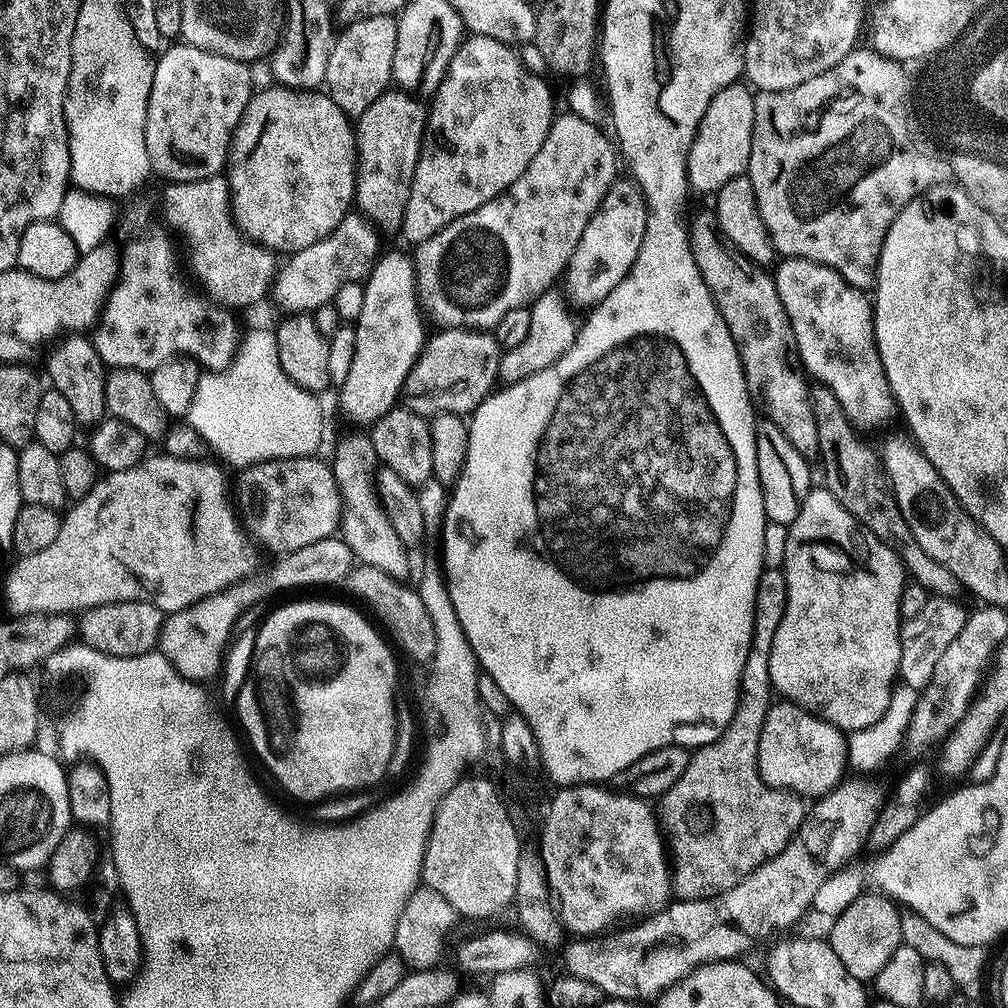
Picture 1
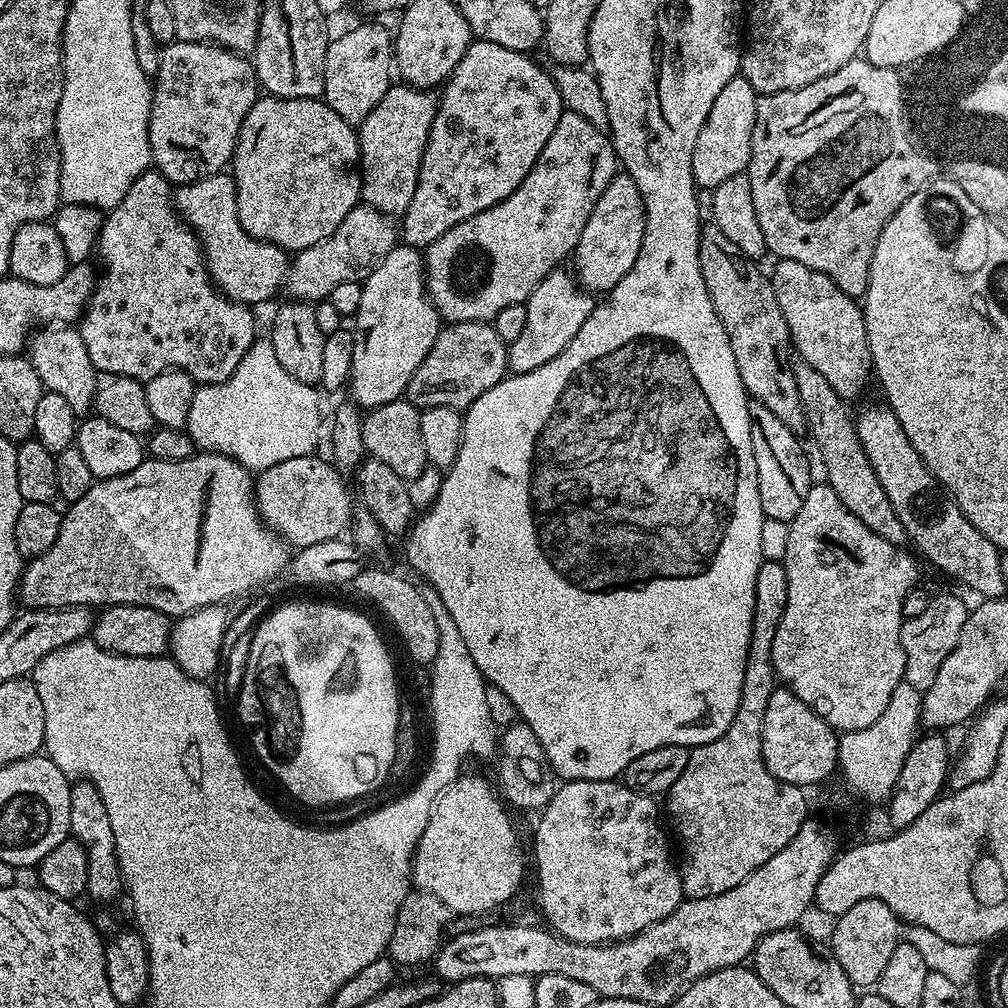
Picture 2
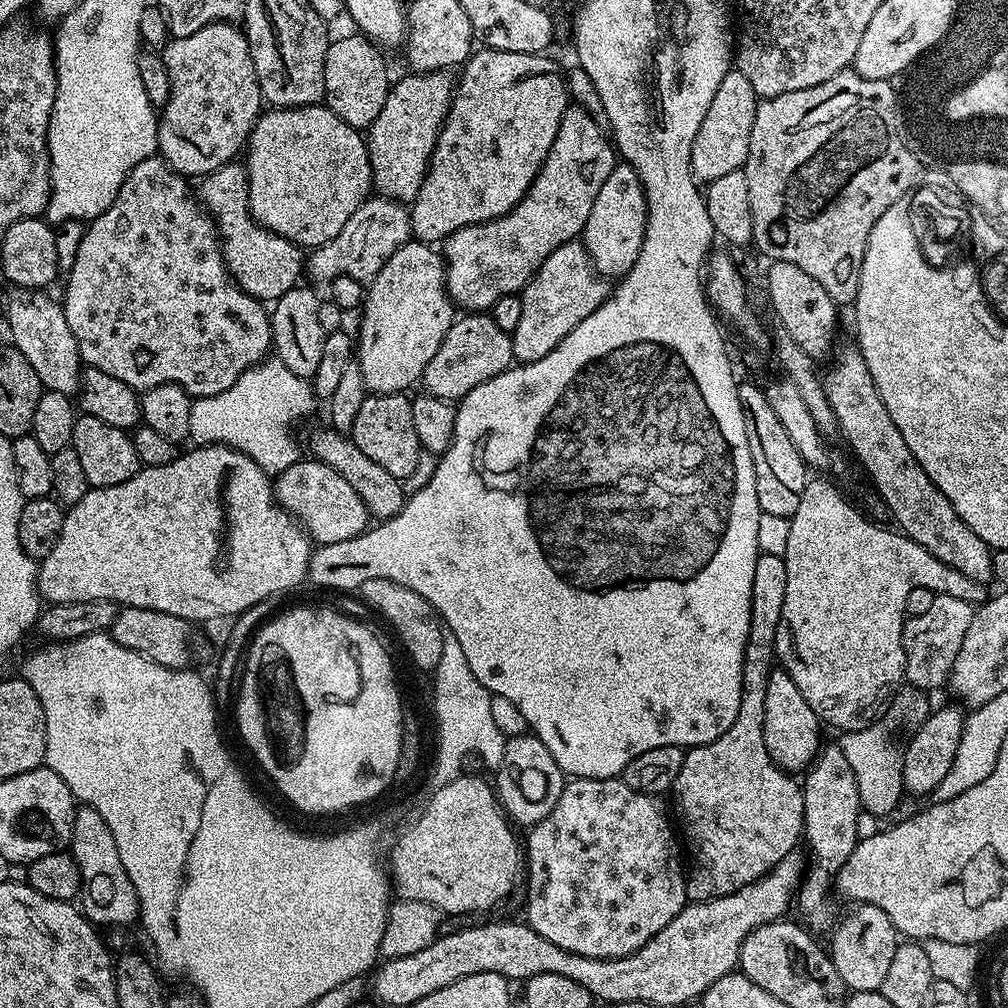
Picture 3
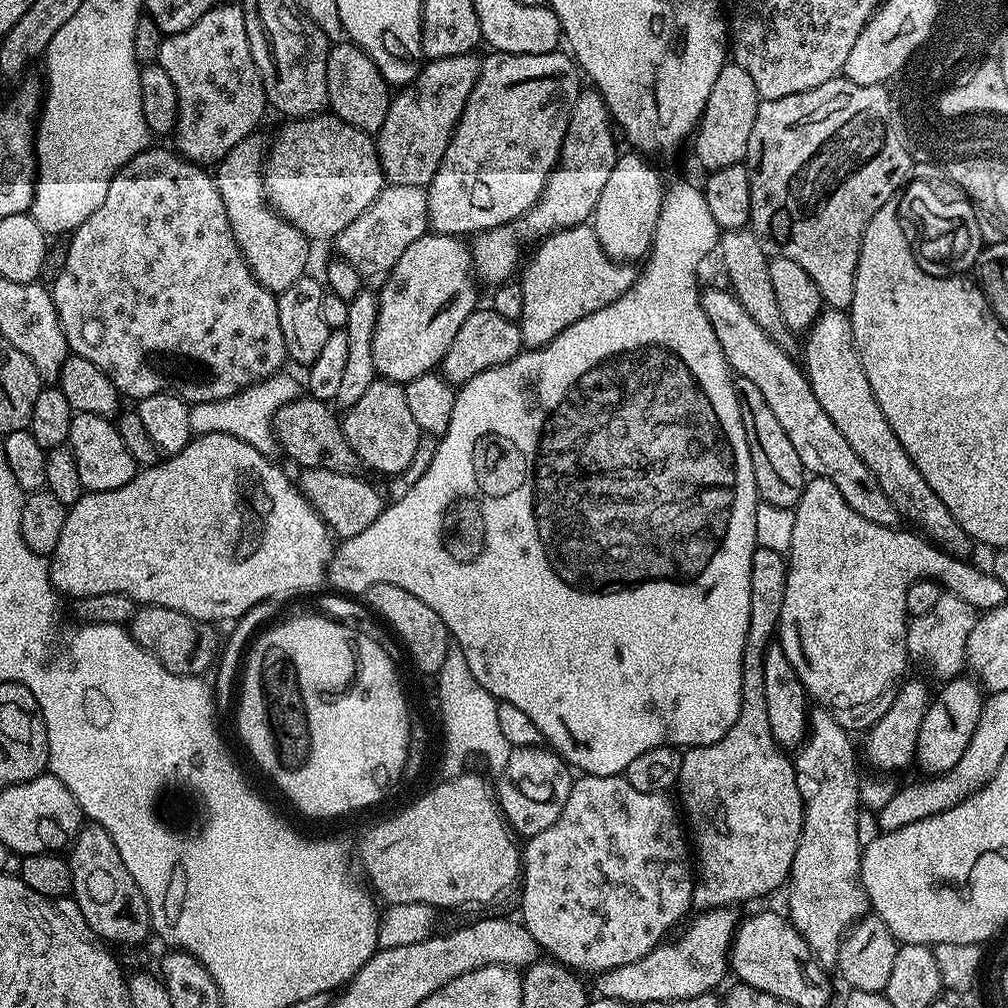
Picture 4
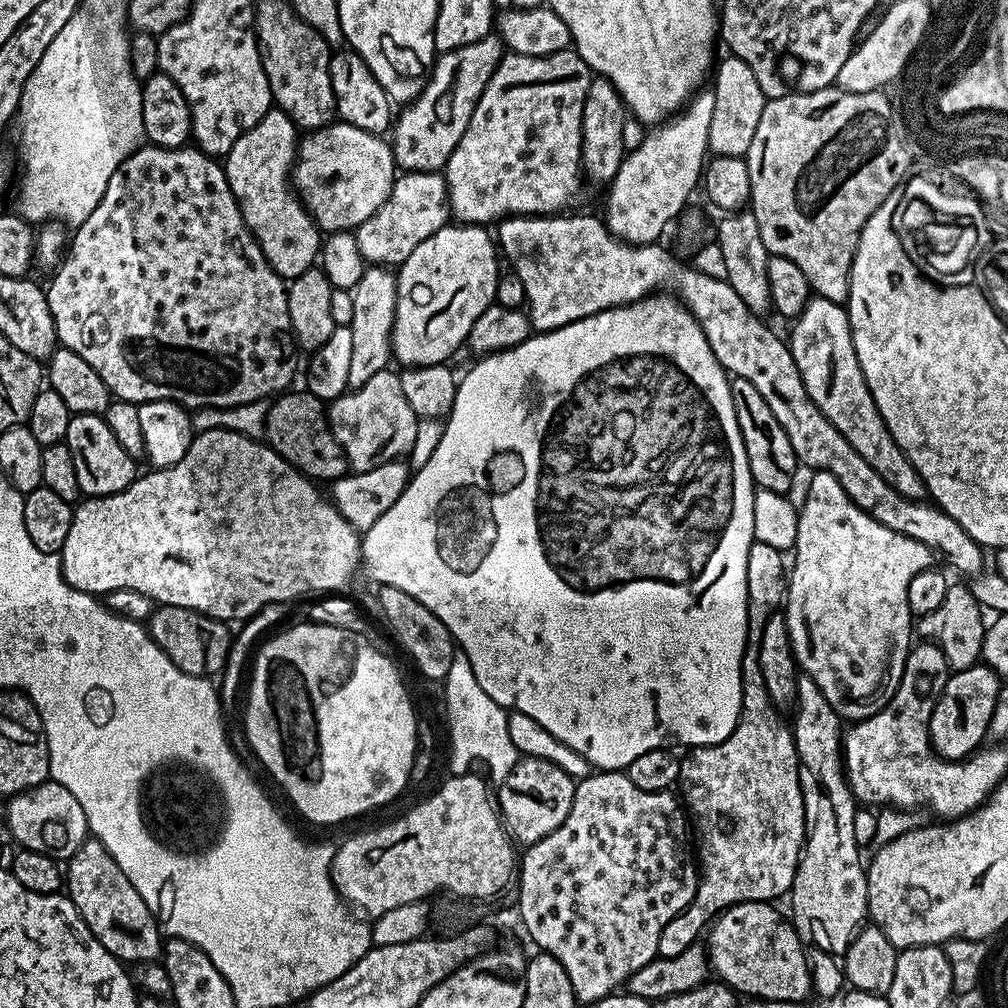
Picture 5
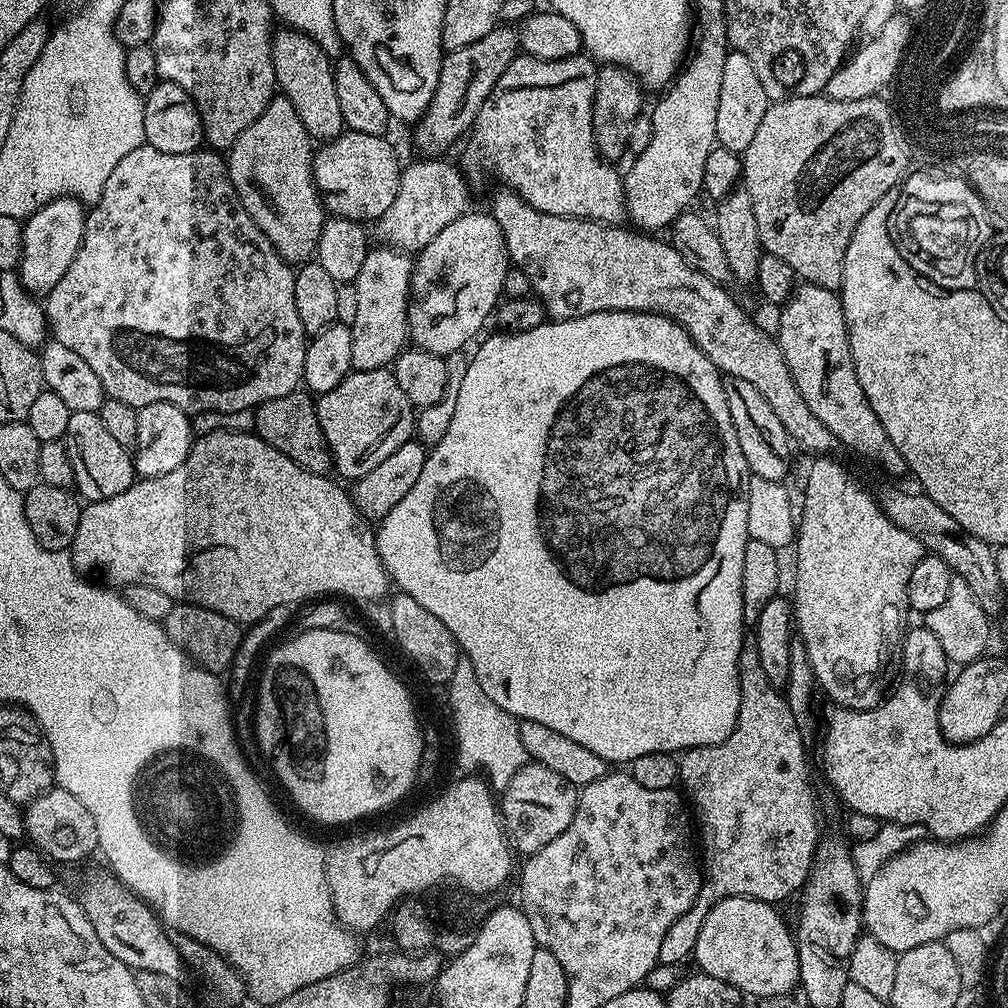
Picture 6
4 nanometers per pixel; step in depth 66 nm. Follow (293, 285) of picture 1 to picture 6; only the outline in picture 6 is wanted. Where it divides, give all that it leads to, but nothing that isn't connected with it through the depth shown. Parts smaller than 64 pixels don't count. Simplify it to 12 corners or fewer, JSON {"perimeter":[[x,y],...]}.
{"perimeter":[[444,158],[403,169],[375,221],[385,245],[419,253],[469,211]]}

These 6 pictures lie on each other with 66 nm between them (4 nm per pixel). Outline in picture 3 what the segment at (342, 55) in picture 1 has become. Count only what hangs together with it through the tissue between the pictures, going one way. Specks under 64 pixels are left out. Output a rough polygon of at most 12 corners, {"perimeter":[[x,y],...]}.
{"perimeter":[[367,36],[328,45],[323,103],[366,130],[386,103],[385,53]]}

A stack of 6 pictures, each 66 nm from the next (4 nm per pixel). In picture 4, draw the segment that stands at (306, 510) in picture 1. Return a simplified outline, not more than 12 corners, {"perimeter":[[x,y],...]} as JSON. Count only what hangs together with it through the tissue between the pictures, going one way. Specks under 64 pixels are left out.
{"perimeter":[[325,468],[299,473],[301,494],[341,541],[384,513],[372,484]]}

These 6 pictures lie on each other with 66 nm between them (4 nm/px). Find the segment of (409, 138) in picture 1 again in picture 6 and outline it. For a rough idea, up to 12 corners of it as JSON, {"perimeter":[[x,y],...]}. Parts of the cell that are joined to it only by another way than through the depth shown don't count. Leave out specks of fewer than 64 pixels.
{"perimeter":[[498,26],[445,55],[418,124],[421,153],[444,154],[520,51]]}

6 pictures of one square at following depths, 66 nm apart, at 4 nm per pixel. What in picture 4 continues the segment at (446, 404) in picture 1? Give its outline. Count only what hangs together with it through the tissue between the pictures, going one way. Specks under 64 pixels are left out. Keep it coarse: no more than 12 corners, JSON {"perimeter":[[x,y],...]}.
{"perimeter":[[480,306],[442,361],[459,386],[523,348],[517,321]]}

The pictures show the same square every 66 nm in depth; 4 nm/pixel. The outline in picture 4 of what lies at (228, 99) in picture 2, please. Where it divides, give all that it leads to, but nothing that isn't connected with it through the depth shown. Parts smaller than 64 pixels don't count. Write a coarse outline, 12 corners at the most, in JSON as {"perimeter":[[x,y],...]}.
{"perimeter":[[217,2],[165,35],[175,151],[215,166],[264,116],[248,20]]}

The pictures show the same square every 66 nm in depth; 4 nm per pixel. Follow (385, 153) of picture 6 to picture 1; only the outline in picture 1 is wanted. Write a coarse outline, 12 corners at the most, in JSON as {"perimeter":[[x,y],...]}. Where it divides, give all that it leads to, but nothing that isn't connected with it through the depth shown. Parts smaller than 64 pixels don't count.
{"perimeter":[[253,91],[226,179],[273,254],[356,198],[353,121],[327,91]]}

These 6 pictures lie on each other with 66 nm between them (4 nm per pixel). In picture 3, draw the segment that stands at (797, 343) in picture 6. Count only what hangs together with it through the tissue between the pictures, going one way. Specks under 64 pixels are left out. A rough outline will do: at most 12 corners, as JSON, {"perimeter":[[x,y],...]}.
{"perimeter":[[859,347],[822,376],[895,527],[987,585],[993,549],[930,482]]}

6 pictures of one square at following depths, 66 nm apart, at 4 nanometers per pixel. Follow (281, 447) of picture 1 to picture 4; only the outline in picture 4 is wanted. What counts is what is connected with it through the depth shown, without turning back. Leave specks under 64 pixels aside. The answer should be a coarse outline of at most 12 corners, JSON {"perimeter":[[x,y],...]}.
{"perimeter":[[267,376],[189,407],[190,430],[234,434],[271,457],[272,419],[297,399],[292,376]]}

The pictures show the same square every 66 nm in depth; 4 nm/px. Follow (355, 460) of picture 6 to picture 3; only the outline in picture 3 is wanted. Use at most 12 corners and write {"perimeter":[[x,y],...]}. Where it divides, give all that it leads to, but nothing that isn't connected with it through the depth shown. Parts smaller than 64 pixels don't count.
{"perimeter":[[365,395],[350,439],[404,481],[418,466],[412,400]]}

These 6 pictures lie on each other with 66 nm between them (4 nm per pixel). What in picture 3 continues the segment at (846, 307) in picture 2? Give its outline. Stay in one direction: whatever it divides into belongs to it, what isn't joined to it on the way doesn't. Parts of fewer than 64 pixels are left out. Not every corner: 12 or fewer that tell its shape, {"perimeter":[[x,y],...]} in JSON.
{"perimeter":[[794,262],[767,266],[779,327],[820,358],[837,304]]}

